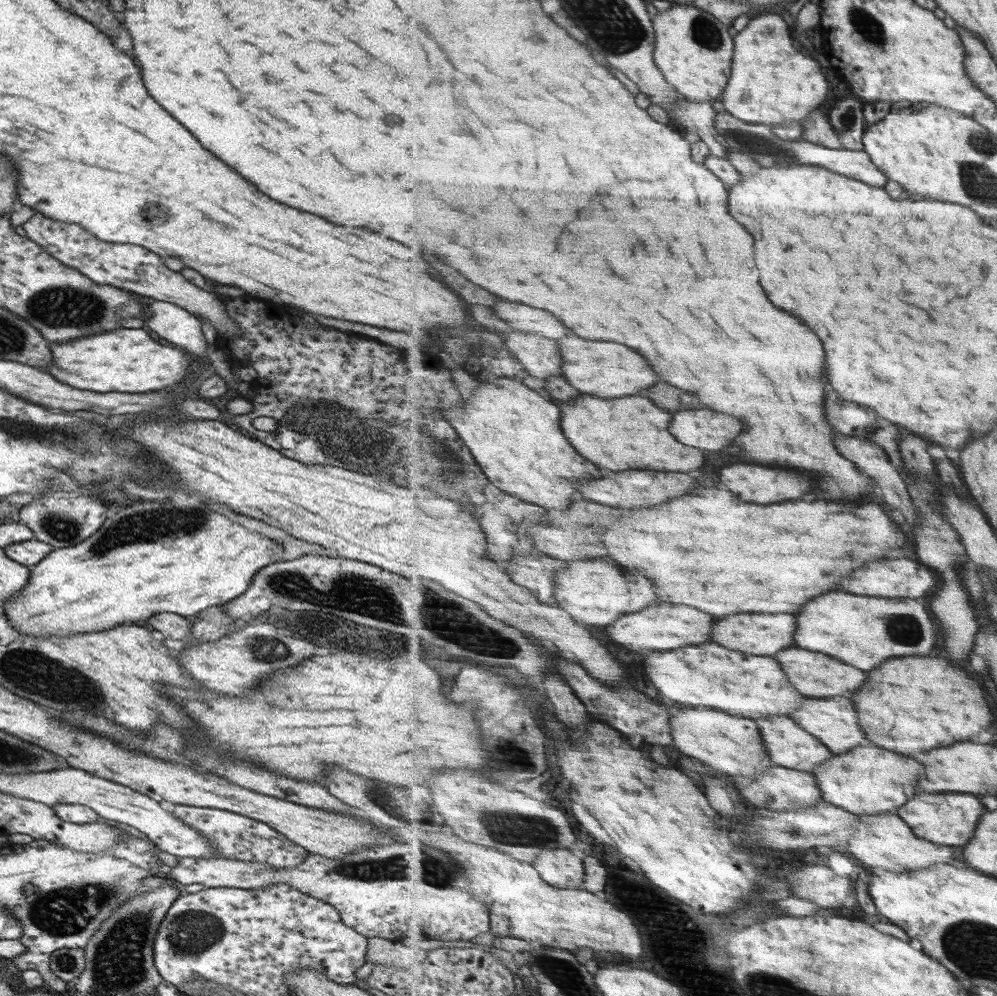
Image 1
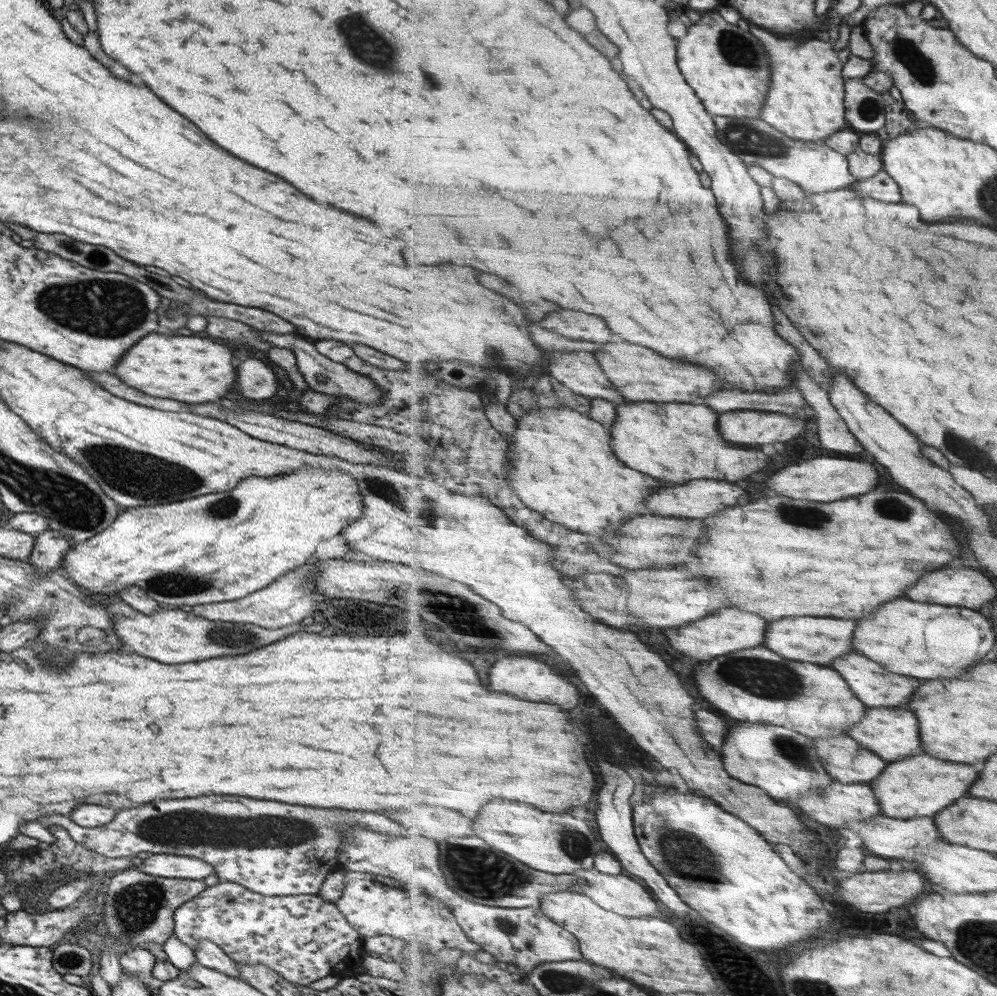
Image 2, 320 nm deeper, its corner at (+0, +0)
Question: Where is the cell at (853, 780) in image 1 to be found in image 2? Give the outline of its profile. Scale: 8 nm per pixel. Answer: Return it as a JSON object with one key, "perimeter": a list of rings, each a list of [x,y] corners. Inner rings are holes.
{"perimeter":[[[906,756],[897,762],[889,762],[888,768],[879,777],[869,782],[880,798],[882,814],[886,817],[901,820],[915,817],[935,817],[942,811],[960,800],[971,796],[969,790],[980,778],[979,770],[959,762],[945,762],[933,756]]]}

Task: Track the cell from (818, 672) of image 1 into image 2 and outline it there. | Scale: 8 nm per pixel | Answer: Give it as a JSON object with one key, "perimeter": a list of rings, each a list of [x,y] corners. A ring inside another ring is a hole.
{"perimeter":[[[849,654],[849,658],[841,658],[841,662],[833,664],[833,668],[841,670],[842,675],[845,674],[844,677],[852,686],[851,690],[870,708],[901,707],[901,704],[907,704],[913,698],[913,694],[921,688],[921,680],[895,674],[881,666],[879,662],[861,654]]]}

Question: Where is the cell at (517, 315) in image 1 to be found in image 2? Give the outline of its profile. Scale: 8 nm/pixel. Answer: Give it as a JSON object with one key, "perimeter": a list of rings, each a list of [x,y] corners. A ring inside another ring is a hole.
{"perimeter":[[[561,310],[561,312],[551,314],[549,318],[541,322],[541,326],[555,330],[556,333],[559,332],[570,339],[583,339],[599,344],[612,342],[611,338],[615,336],[603,318],[597,318],[585,312],[571,312],[571,310]]]}

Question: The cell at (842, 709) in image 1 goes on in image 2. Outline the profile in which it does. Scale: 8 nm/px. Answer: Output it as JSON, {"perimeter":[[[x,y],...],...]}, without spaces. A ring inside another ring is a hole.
{"perimeter":[[[907,706],[879,707],[868,709],[868,714],[861,722],[852,726],[847,735],[857,739],[865,748],[881,755],[888,763],[897,762],[906,756],[919,755],[921,748],[921,728],[917,716]]]}

